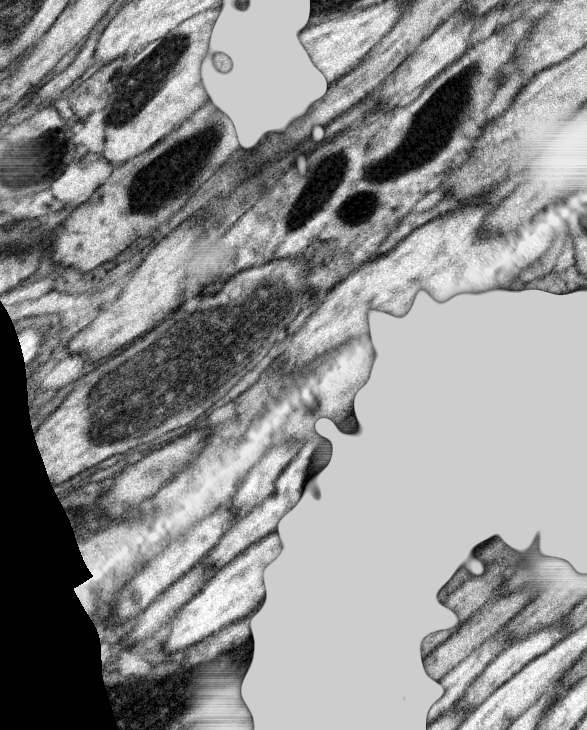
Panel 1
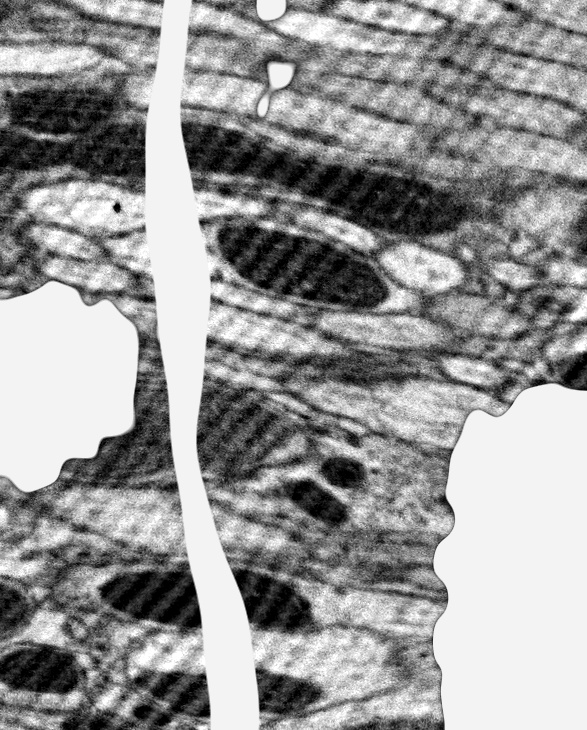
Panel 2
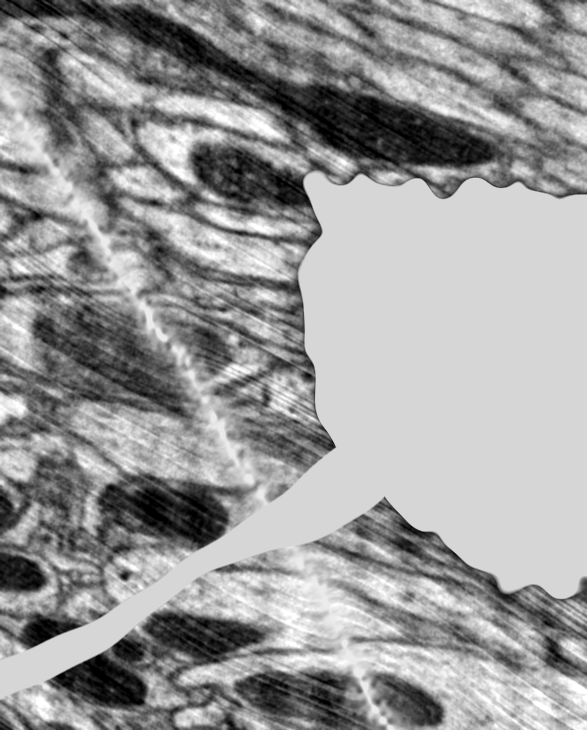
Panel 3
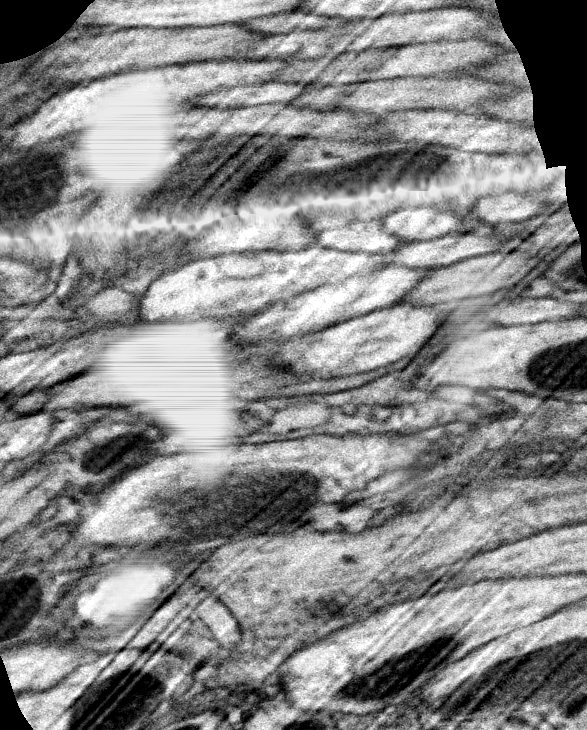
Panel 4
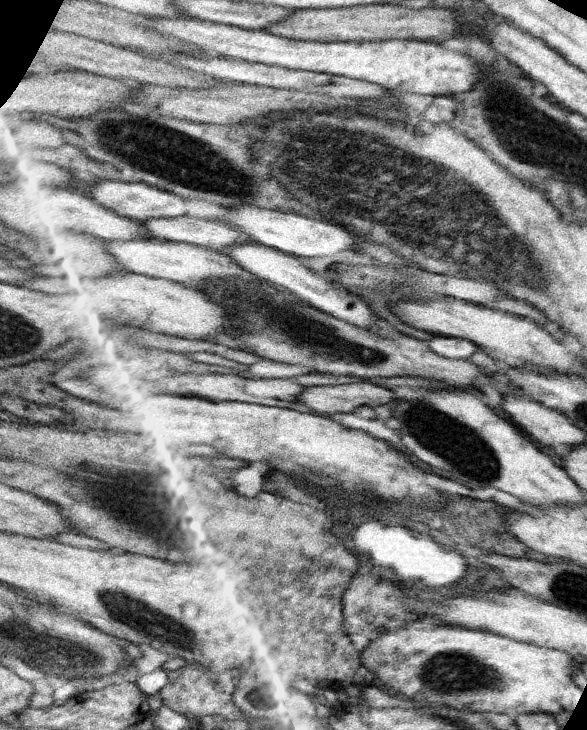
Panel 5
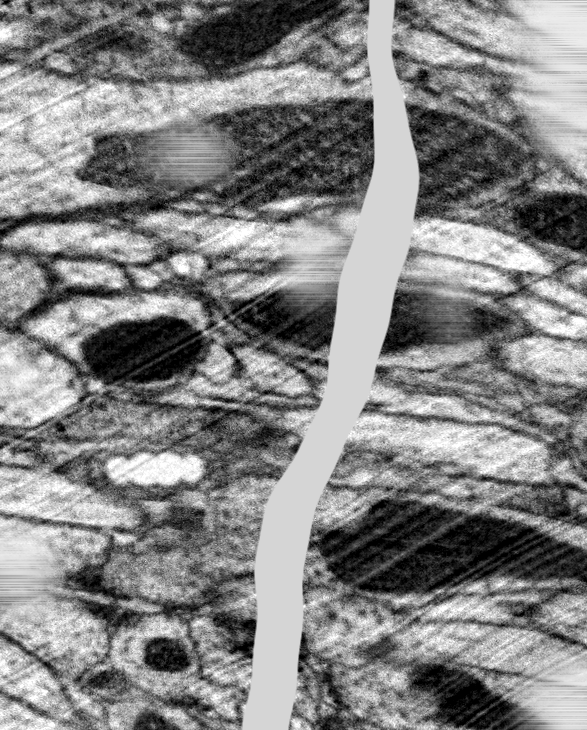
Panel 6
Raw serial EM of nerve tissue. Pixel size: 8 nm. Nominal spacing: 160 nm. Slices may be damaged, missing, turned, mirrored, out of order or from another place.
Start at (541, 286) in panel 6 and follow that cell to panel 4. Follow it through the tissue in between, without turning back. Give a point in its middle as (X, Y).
(366, 237)

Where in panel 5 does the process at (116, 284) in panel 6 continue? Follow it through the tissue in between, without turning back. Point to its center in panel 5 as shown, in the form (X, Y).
(546, 425)

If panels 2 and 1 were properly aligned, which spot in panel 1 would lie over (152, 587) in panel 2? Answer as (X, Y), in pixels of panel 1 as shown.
(167, 193)

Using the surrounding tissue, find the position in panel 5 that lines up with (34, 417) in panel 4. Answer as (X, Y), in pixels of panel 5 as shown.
(547, 420)

